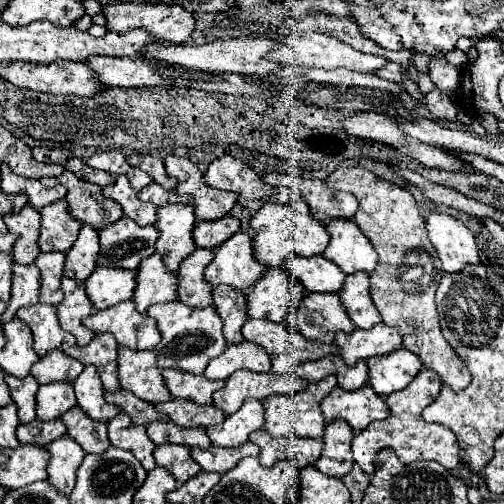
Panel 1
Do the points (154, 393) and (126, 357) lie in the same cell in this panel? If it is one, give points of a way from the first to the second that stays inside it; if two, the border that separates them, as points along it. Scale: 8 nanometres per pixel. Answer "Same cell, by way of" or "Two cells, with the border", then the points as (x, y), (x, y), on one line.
Same cell, by way of (149, 395), (127, 380)

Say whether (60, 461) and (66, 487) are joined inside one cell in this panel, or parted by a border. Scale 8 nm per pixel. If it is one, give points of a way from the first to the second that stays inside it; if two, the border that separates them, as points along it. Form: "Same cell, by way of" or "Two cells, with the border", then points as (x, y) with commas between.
Same cell, by way of (64, 487)

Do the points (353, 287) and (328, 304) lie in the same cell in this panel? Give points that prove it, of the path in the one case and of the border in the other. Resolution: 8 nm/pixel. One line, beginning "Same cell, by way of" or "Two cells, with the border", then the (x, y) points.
Two cells, with the border (338, 293), (341, 305), (344, 306), (345, 313), (348, 314), (348, 318), (352, 320), (353, 325), (356, 325), (357, 327)

